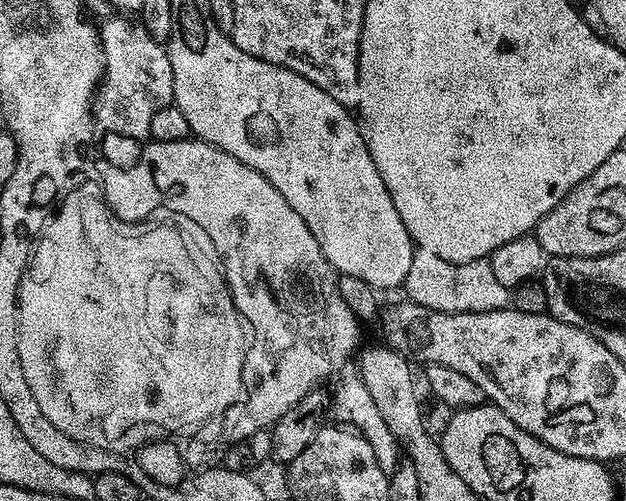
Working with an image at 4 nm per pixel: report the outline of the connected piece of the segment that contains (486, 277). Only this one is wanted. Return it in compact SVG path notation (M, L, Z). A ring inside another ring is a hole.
M416 250L413 269L409 269L405 284L406 291L406 298L419 307L428 307L450 315L489 313L500 306L498 295L501 295L501 291L495 284L490 262L456 265L436 259L428 251Z

